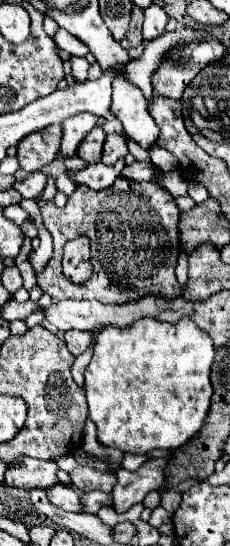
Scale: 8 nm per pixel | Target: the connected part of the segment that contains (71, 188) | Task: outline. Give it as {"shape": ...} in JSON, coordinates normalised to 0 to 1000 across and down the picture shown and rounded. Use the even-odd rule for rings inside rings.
{"shape":[[[261,319],[243,324],[243,341],[257,350],[274,352],[296,361],[317,355],[335,342],[326,335],[283,319]]]}

